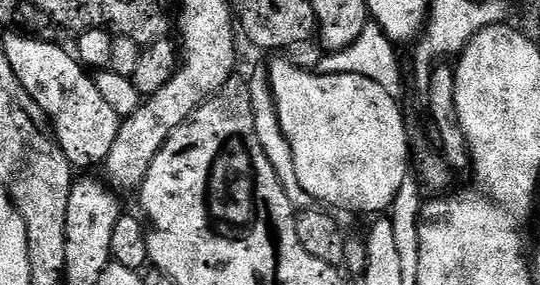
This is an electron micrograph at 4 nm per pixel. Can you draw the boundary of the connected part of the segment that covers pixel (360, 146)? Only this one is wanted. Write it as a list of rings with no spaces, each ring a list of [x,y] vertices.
[[[286,56],[275,58],[278,59],[271,64],[270,70],[268,69],[270,93],[274,95],[274,107],[278,110],[280,128],[292,148],[292,156],[296,164],[296,174],[300,180],[300,186],[304,188],[304,192],[308,192],[308,196],[315,203],[327,202],[328,205],[335,206],[338,210],[351,210],[354,214],[378,216],[383,212],[389,211],[394,205],[396,194],[400,192],[400,184],[404,184],[408,180],[408,175],[412,170],[412,142],[408,134],[406,138],[406,122],[402,119],[401,108],[398,107],[400,105],[399,99],[389,95],[380,84],[374,83],[364,76],[350,74],[322,75],[310,68],[309,70],[301,70],[296,63],[289,62]]]

